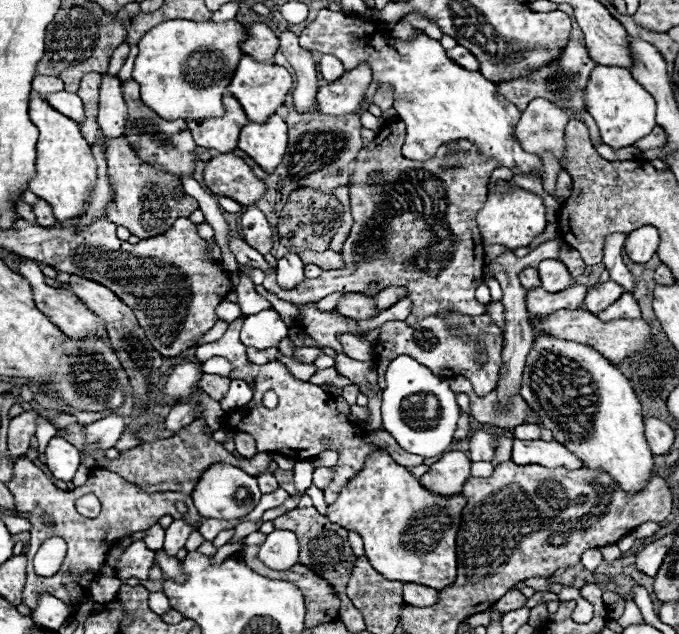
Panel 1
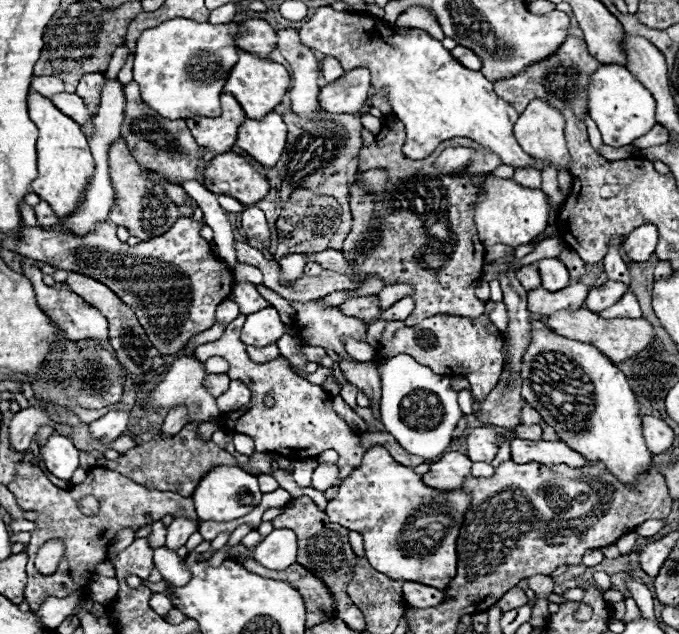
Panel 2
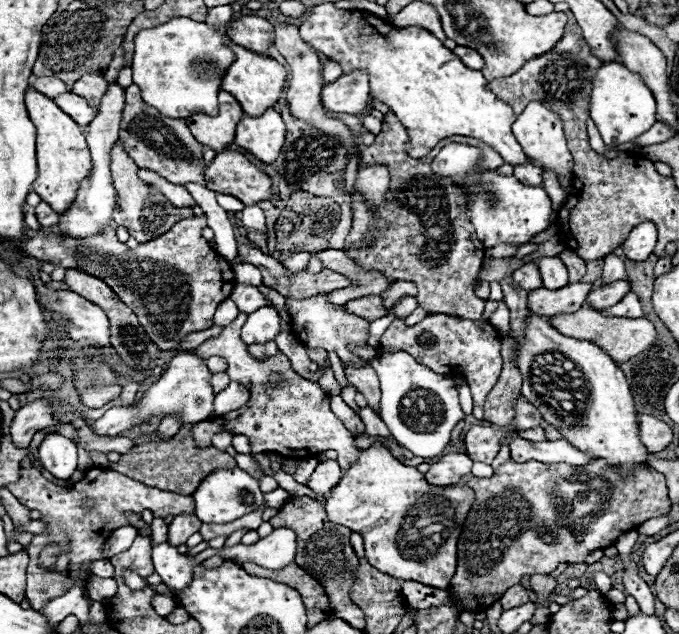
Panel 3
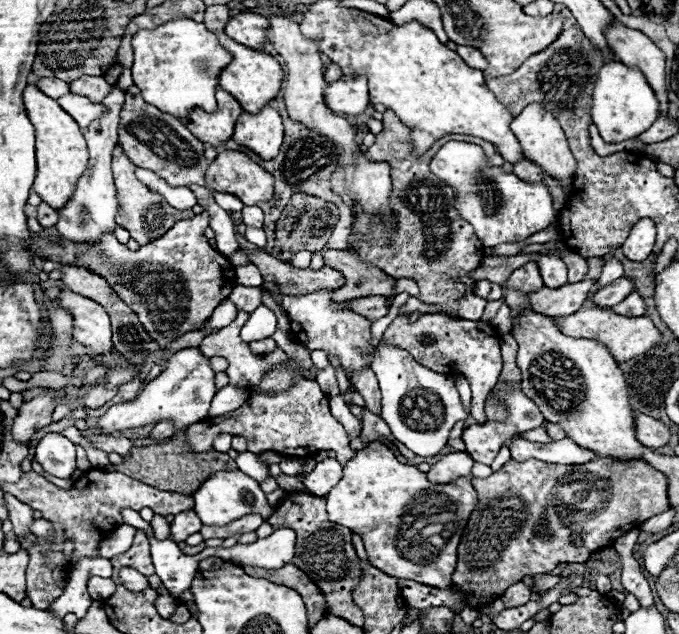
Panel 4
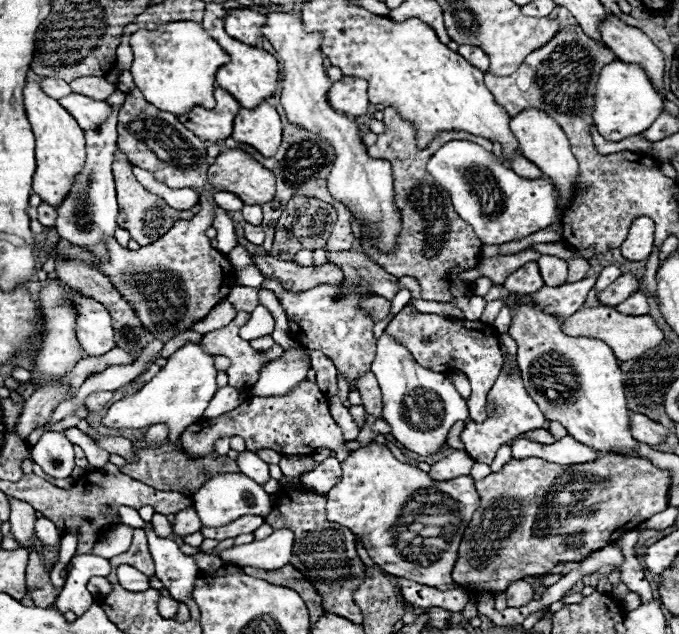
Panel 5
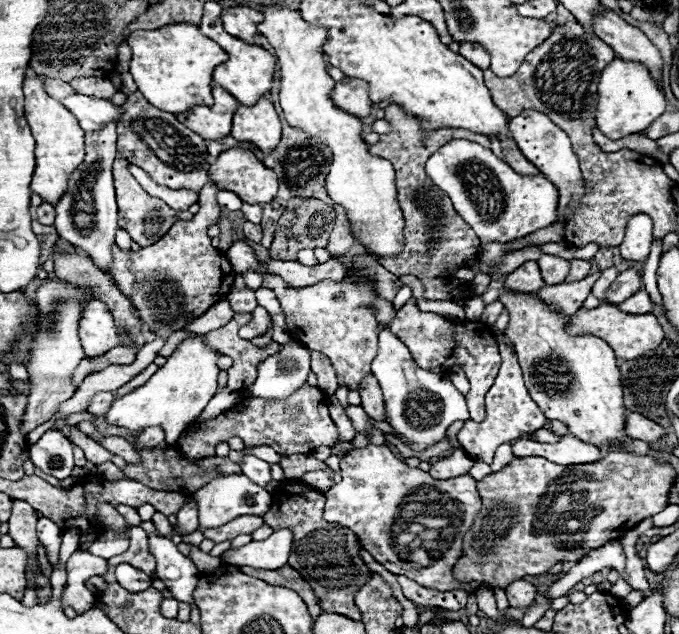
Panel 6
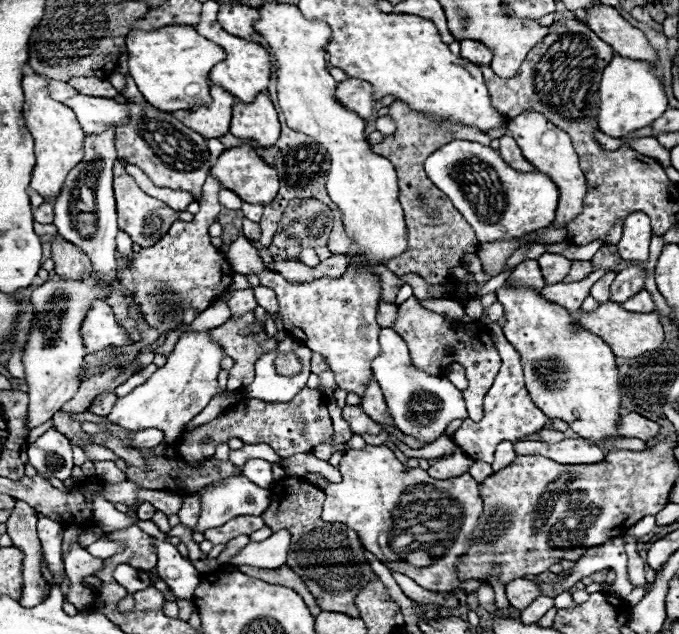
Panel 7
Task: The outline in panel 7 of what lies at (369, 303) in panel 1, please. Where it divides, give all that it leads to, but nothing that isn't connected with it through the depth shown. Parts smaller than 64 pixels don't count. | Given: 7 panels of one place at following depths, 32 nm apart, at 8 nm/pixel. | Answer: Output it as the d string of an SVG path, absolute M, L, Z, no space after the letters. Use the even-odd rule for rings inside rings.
M386 302L378 304L378 324L380 326L392 326L392 322L396 322L396 318L398 318L396 304L386 304Z

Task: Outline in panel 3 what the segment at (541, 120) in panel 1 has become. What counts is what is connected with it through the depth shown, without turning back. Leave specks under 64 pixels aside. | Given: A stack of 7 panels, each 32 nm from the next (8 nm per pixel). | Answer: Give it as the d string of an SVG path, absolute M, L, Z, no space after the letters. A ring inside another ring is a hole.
M530 102L526 106L526 110L512 124L512 132L514 132L516 140L520 142L524 154L528 154L530 160L538 162L544 170L552 170L556 176L568 176L568 178L572 178L574 158L568 152L566 138L564 138L564 132L562 132L562 122L560 122L560 118L558 118L556 112L548 110L542 102Z

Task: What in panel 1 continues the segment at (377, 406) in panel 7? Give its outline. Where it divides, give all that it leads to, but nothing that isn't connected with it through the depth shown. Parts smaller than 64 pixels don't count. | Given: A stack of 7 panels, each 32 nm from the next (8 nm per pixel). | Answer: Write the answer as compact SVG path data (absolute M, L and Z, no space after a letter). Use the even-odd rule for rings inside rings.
M336 354L336 370L356 386L378 386L378 372L374 362L358 362L344 354Z

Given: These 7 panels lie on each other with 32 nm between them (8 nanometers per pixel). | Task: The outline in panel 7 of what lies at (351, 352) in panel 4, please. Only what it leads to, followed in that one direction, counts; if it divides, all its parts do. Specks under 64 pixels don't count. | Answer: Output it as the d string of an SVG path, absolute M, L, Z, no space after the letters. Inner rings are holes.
M266 2L258 12L260 18L254 22L254 30L266 38L278 68L278 104L292 130L300 130L326 146L332 158L326 188L332 202L340 208L346 234L358 246L358 252L350 256L346 272L338 278L324 276L306 284L292 284L268 268L256 276L262 286L276 292L284 328L312 352L324 356L338 388L362 398L368 380L372 380L370 364L380 354L380 326L376 324L380 278L376 268L384 260L400 256L408 246L404 214L398 202L396 170L390 160L372 152L372 144L364 136L364 120L346 106L340 106L334 96L338 82L326 68L324 50L332 38L332 28L326 22L304 18L294 4L286 2ZM298 330L304 334L298 334Z

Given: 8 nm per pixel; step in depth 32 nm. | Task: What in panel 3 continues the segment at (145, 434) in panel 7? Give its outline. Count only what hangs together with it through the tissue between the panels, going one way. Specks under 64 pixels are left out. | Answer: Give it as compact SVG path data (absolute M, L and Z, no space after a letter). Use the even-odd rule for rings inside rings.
M168 416L168 418L164 418L160 424L158 424L158 428L156 428L156 436L158 438L172 438L172 434L176 434L176 430L180 430L180 424L176 422L176 418L174 416Z

